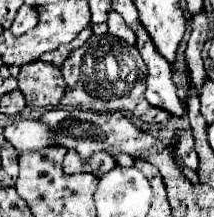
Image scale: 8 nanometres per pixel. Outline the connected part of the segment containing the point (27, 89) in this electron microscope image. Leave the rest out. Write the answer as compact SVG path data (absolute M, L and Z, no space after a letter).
M38 59L20 67L18 89L30 107L56 107L60 105L68 85L64 83L58 65Z

